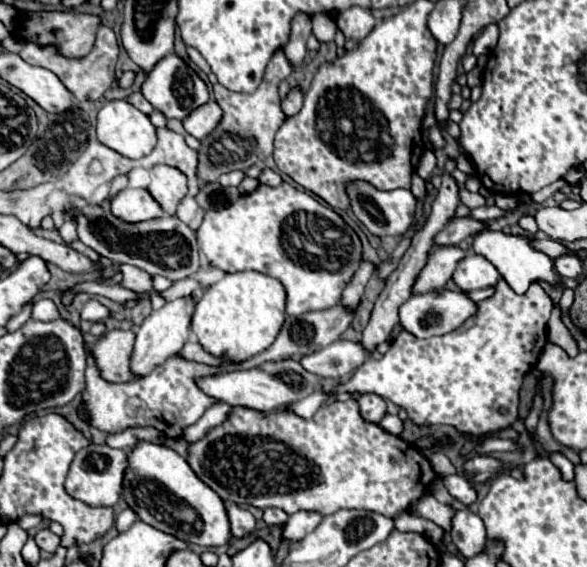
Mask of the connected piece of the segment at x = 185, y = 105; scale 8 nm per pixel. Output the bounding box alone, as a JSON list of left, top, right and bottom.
[141,54,209,120]

